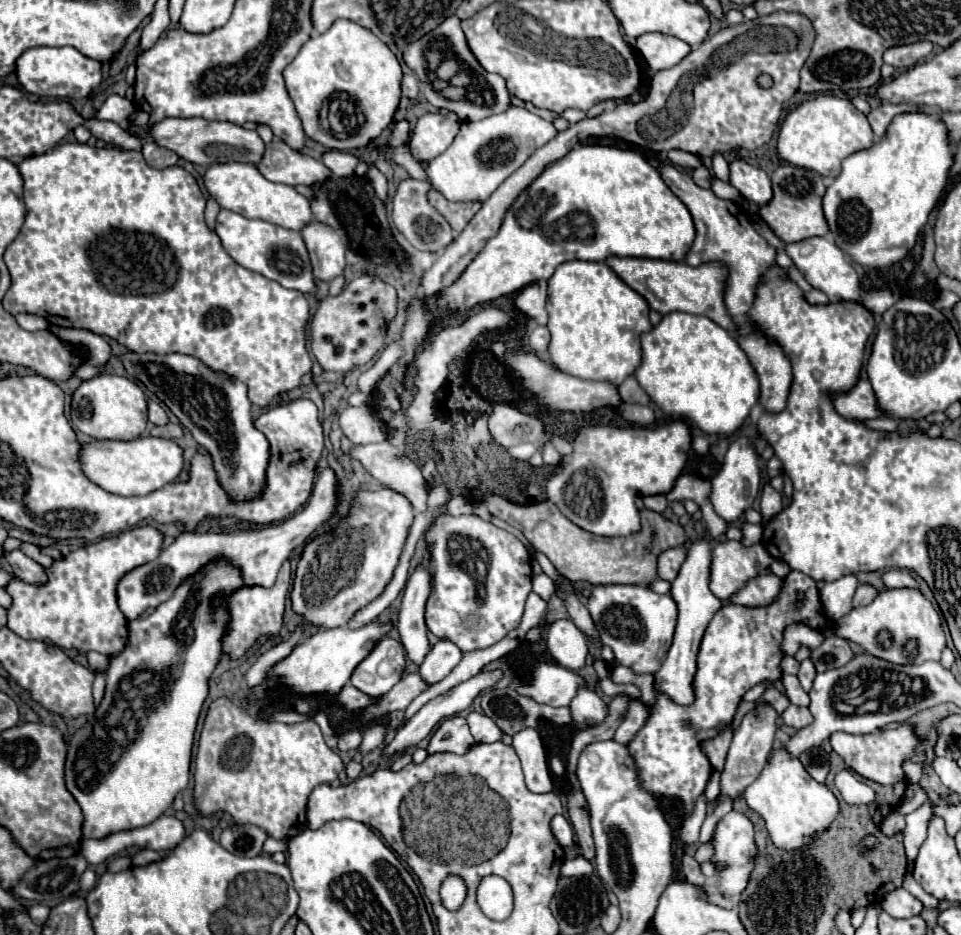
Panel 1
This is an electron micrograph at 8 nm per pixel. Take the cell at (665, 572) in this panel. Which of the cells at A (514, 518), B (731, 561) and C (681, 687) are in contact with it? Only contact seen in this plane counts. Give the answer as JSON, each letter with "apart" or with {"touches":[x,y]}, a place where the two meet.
{"A":{"touches":[663,552]},"B":"apart","C":{"touches":[680,568]}}

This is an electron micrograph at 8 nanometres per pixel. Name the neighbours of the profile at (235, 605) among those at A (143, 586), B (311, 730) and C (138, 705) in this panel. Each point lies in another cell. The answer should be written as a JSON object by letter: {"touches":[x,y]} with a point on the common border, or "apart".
{"A":{"touches":[273,583]},"B":"apart","C":{"touches":[228,625]}}

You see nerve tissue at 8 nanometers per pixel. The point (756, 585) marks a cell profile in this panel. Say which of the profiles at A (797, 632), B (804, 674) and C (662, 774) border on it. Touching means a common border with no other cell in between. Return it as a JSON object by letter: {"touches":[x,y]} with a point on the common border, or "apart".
{"A":"apart","B":"apart","C":{"touches":[759,606]}}

